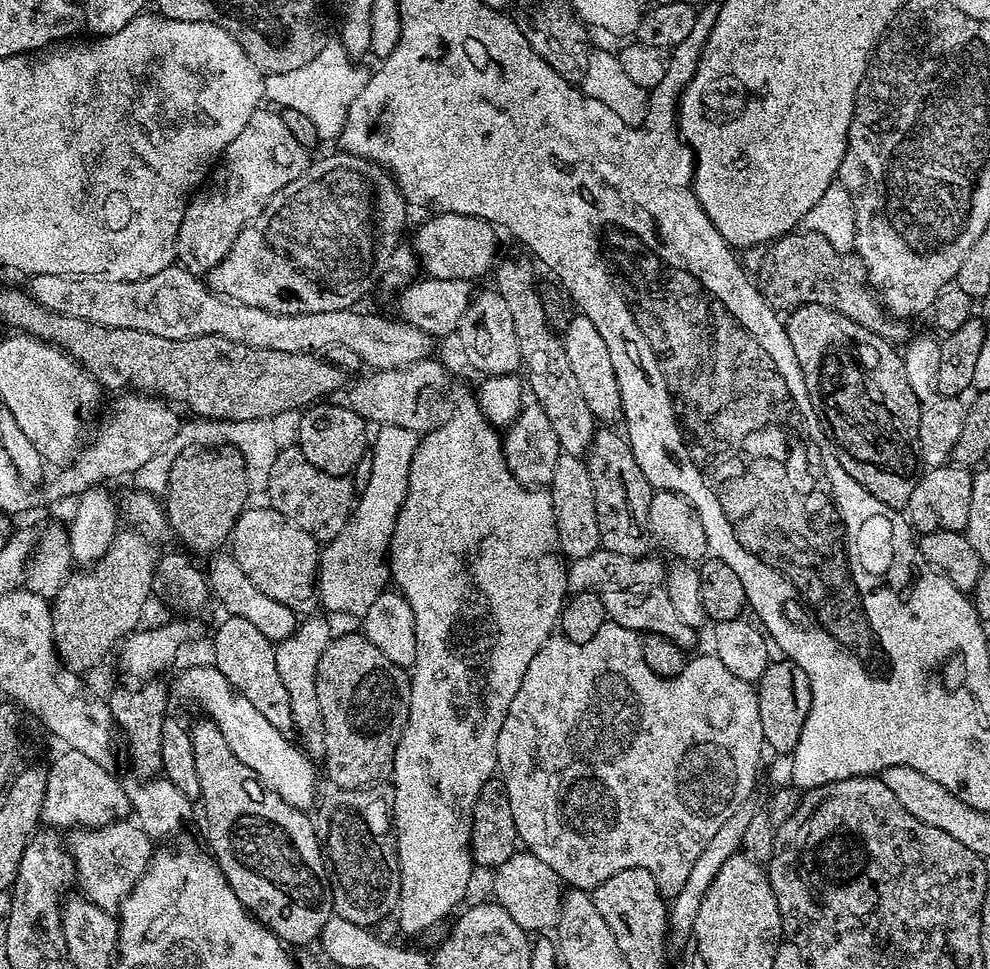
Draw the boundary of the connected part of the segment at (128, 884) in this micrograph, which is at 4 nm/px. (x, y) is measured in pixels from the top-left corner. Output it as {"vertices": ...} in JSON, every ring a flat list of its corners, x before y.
{"vertices":[[117,822,104,828,72,830,67,833,66,847,76,864,75,879,79,891,94,906,115,913,120,904,130,894,130,890,142,878,142,874,152,863,154,841,135,822]]}

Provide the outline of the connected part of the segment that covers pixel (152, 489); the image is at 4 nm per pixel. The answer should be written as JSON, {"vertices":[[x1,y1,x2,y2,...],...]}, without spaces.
{"vertices":[[283,411,266,419,212,420,204,417,193,417,183,421,180,429,167,446,154,458,145,462,132,476,137,491,148,492,155,496,163,495,168,489,170,466,179,455,196,448,231,447,236,449,244,460,247,470,247,486,251,495,265,495,268,490,271,467,284,441,284,434,299,431,301,413,299,411]]}

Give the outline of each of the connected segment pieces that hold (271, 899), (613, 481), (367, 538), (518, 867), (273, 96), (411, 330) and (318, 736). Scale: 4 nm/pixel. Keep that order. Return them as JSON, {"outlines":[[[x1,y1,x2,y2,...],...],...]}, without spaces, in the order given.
{"outlines":[[[200,719,196,725,191,725,190,731,194,742,194,767,198,769,199,803,204,804,204,824,208,827,207,847,212,859,249,916,271,930,285,945,308,944,311,940,313,943,334,914,332,882,324,865,322,845,316,836,313,817,305,809,290,806,290,802,278,798,278,794,263,784,254,770,244,766,231,753,214,721]],[[612,426,597,427,586,452,590,482,594,486,594,510,598,510,600,547,627,556,649,555,654,541,648,531,648,511,654,491,634,458,628,437]],[[379,425,375,429,374,435,370,440,370,451,373,456,374,466,371,467,371,479,367,483,367,487,358,492,358,499,353,507,352,514,349,516,346,526,336,535,333,540,327,541,323,545,320,554,320,571,318,573,318,591,320,593,321,605,326,609,329,608,332,612,345,612,348,616,363,617,366,610,370,610,370,605,373,604,374,598,378,598,390,584,390,569,388,566,388,548,392,544,392,535,394,534,394,526,398,522,398,514,402,510,402,502,406,498,406,490,410,482,410,462,414,458,414,450,420,444,420,436,414,430,406,430,402,426,386,426]],[[517,850,510,858,506,858,506,862,502,862,502,866,494,869,492,880,492,892,495,903,502,906,502,910,506,910,506,914,510,914,510,918,514,918,514,922,518,922,518,926,522,926,522,930,529,934,544,934,547,930,555,929,559,922,560,906,562,899,562,881,558,874,554,874,554,870,550,870,550,866,546,866,546,862,539,860,535,854,527,850]],[[325,39,322,50,306,66,298,66,298,70,286,70,282,74,264,76,264,99,277,109,289,108,298,110,310,121,314,130,318,130,321,141,335,141,348,121,348,111,354,98,362,94,362,86,366,86,369,73,359,68,357,61,347,52,339,39]],[[173,266,150,274,141,280,111,280,98,274,38,274,27,277,26,291,37,304,58,314,70,314,70,318,82,318,82,322,94,322,98,326,114,326,122,330,146,330,146,334,158,334,158,338,189,340,195,336,221,336,239,344,254,346,258,350,286,350,286,354,310,352,324,354,328,347,342,345,355,354,364,366,380,371,402,368,425,359,431,352,431,339,424,331,408,323,375,316,361,310,322,310,322,314,277,314,258,306,246,306,226,296,217,296,199,275,183,266]],[[312,614,301,619,292,635,275,645,278,678,282,678,282,686,286,686,286,694,290,694,290,714,295,735,300,735,298,744,313,761,323,761,326,754,326,730,322,722,322,705,318,702,318,660,322,658,322,650,332,641,334,629,320,617]]]}

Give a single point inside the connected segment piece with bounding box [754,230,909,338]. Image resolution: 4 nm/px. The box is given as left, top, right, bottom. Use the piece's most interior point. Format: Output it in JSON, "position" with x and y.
{"position":[801,267]}

